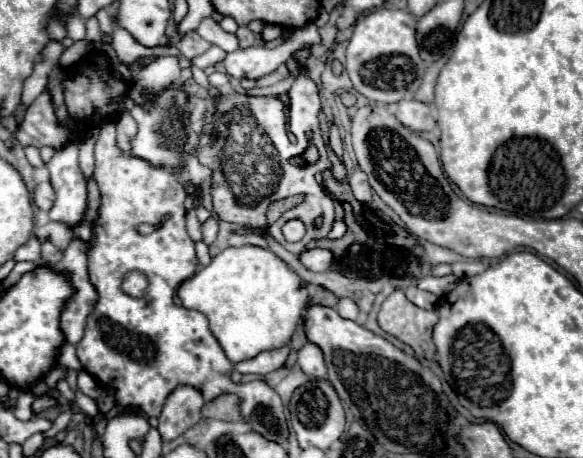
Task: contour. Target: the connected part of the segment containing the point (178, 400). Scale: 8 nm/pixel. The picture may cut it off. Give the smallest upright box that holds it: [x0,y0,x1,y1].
[158,386,204,442]

